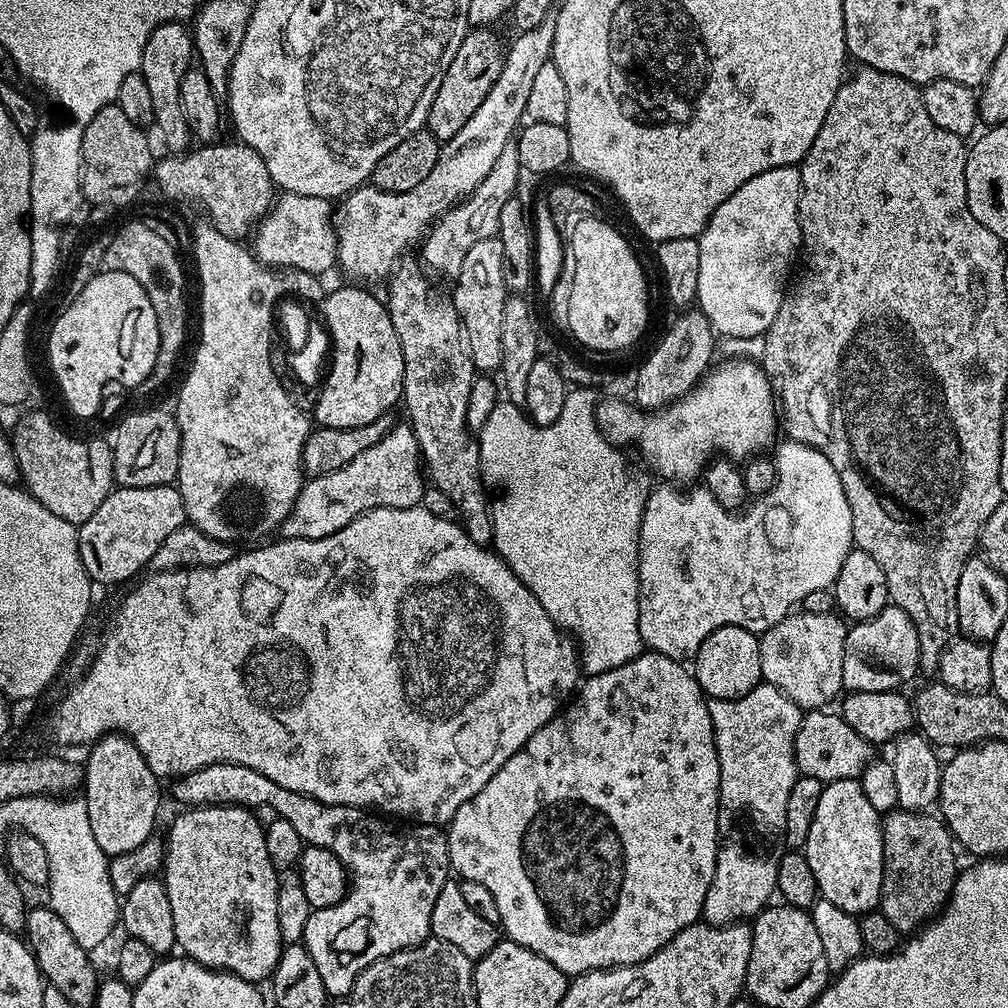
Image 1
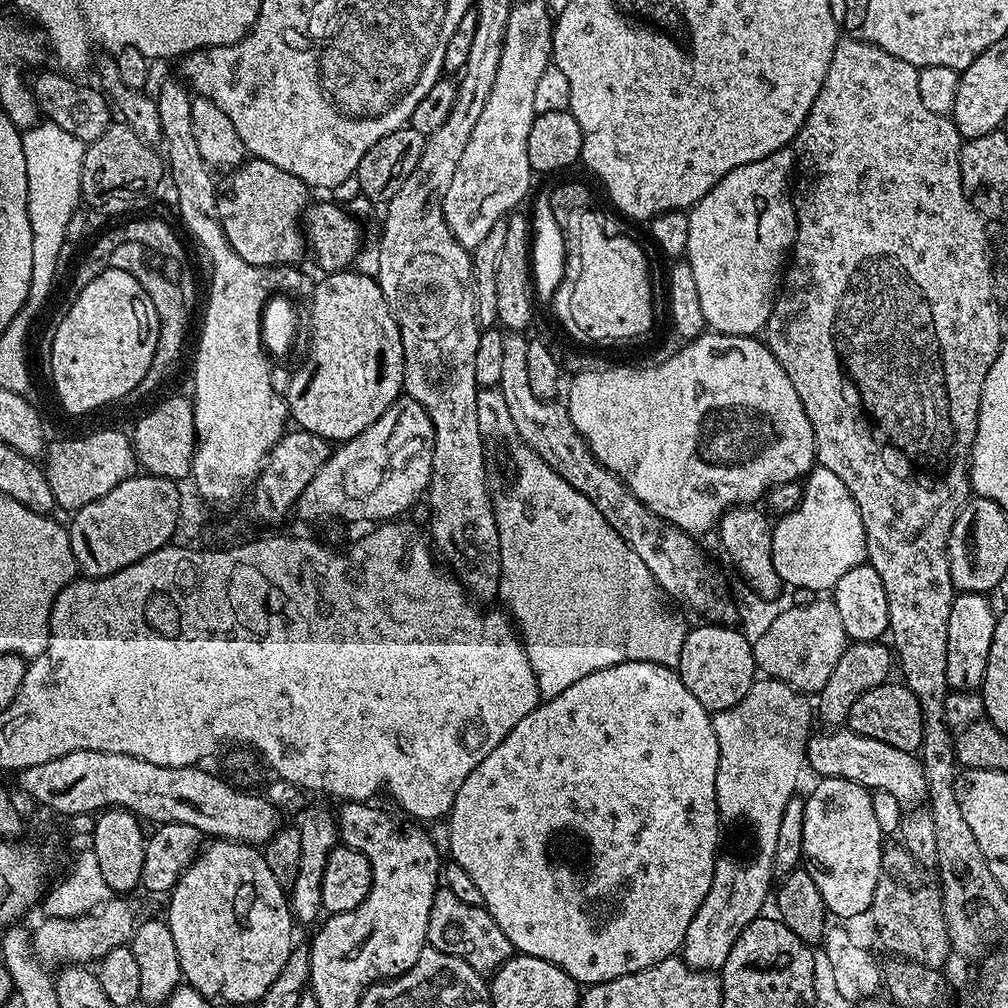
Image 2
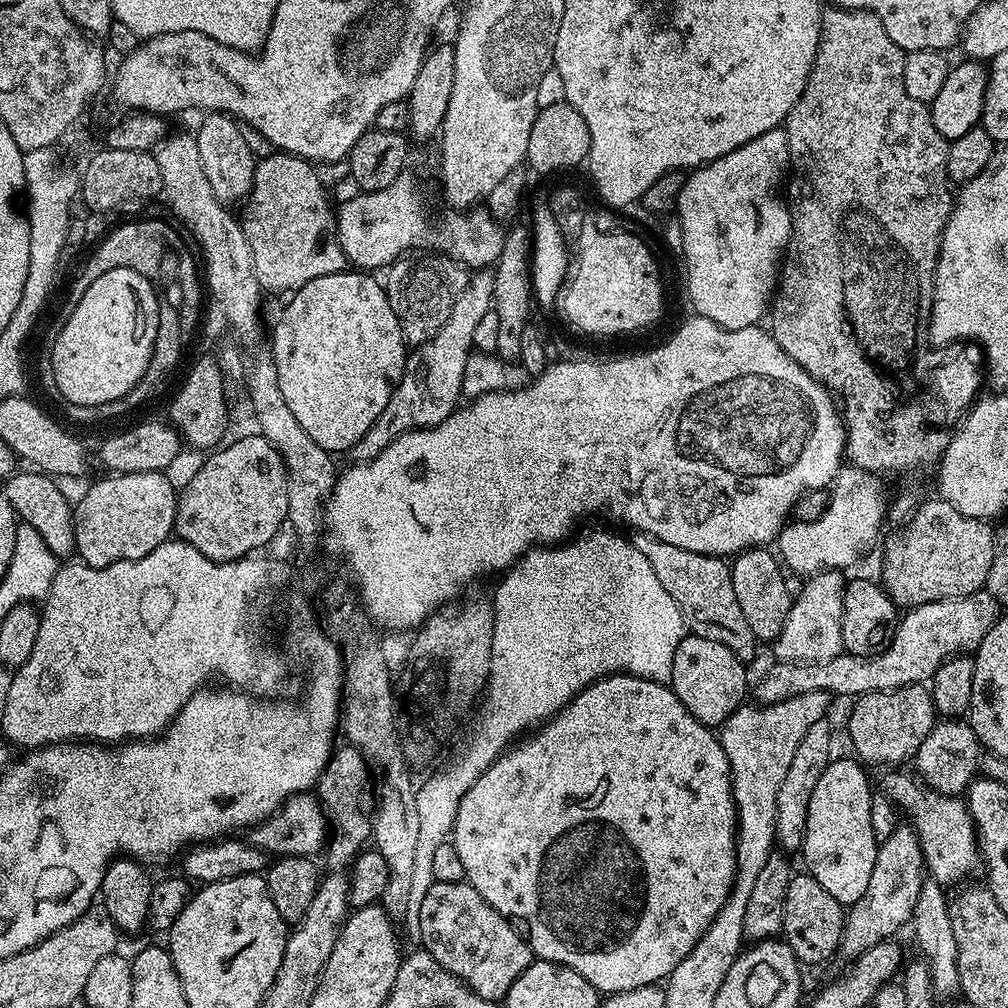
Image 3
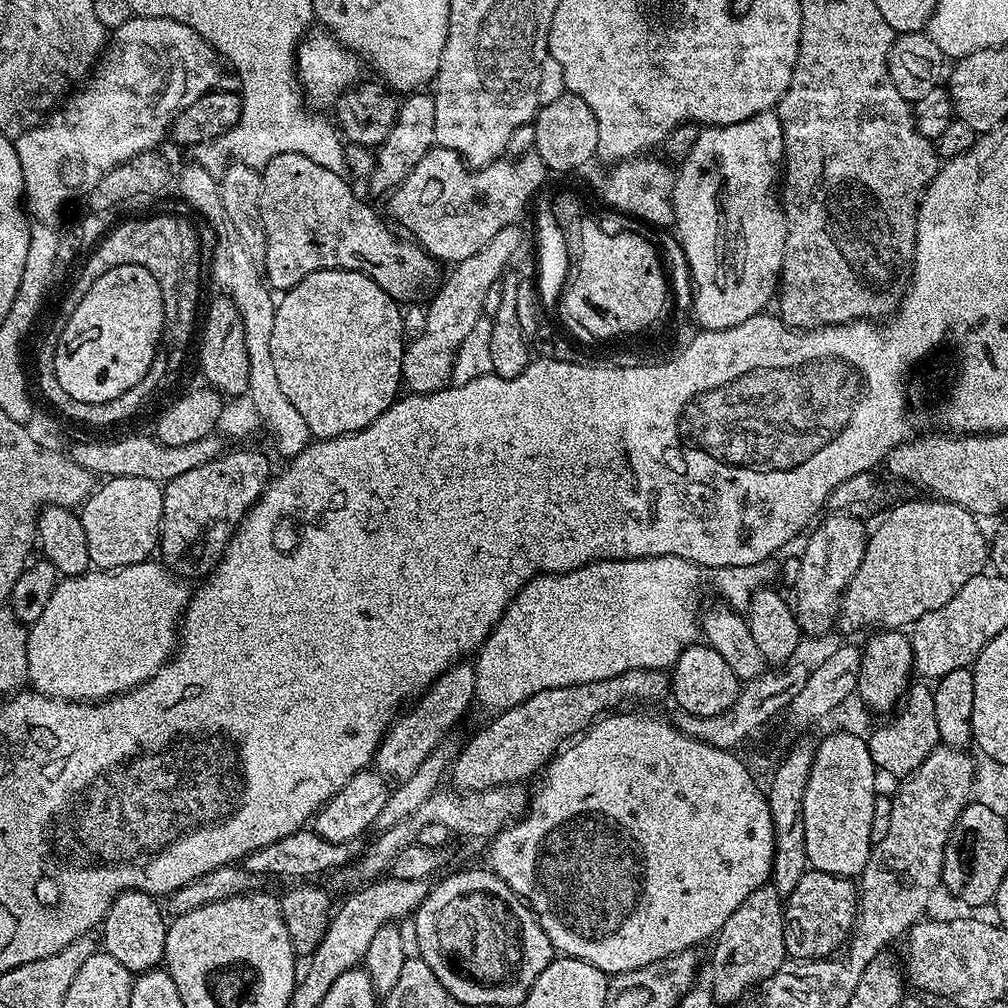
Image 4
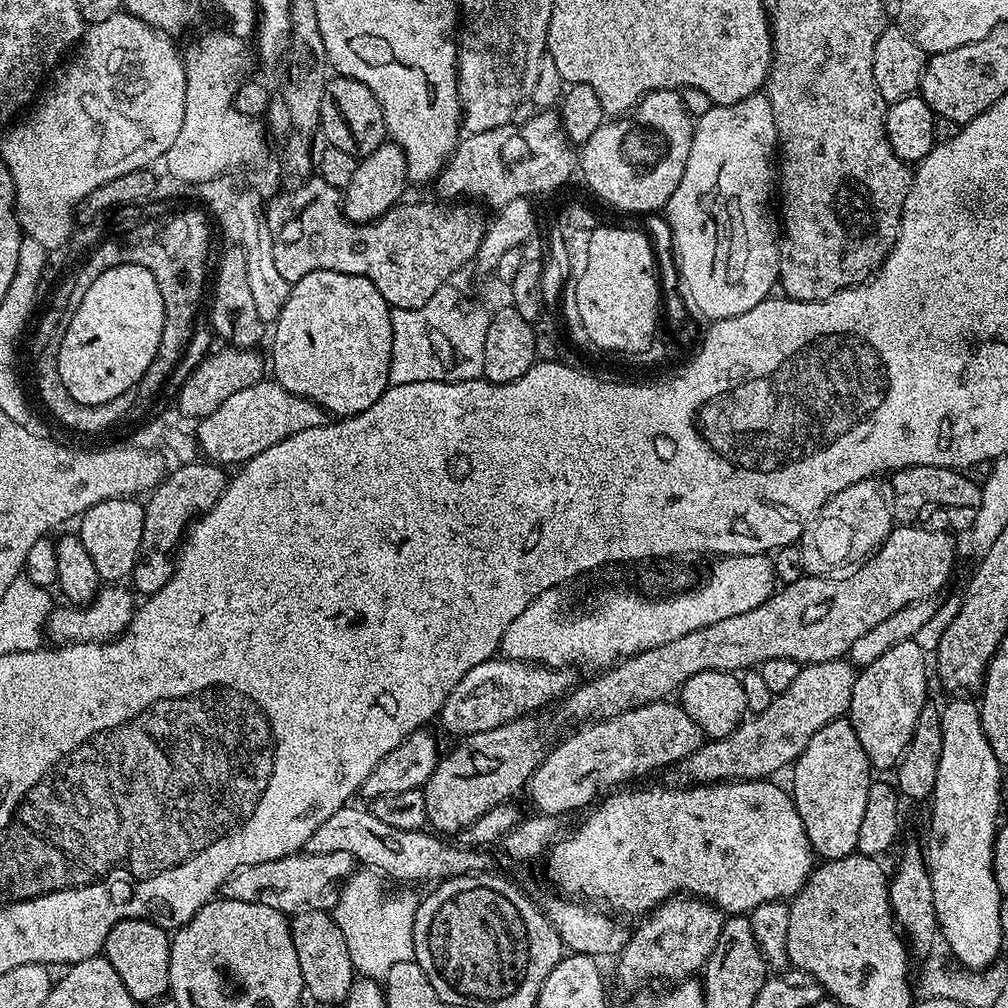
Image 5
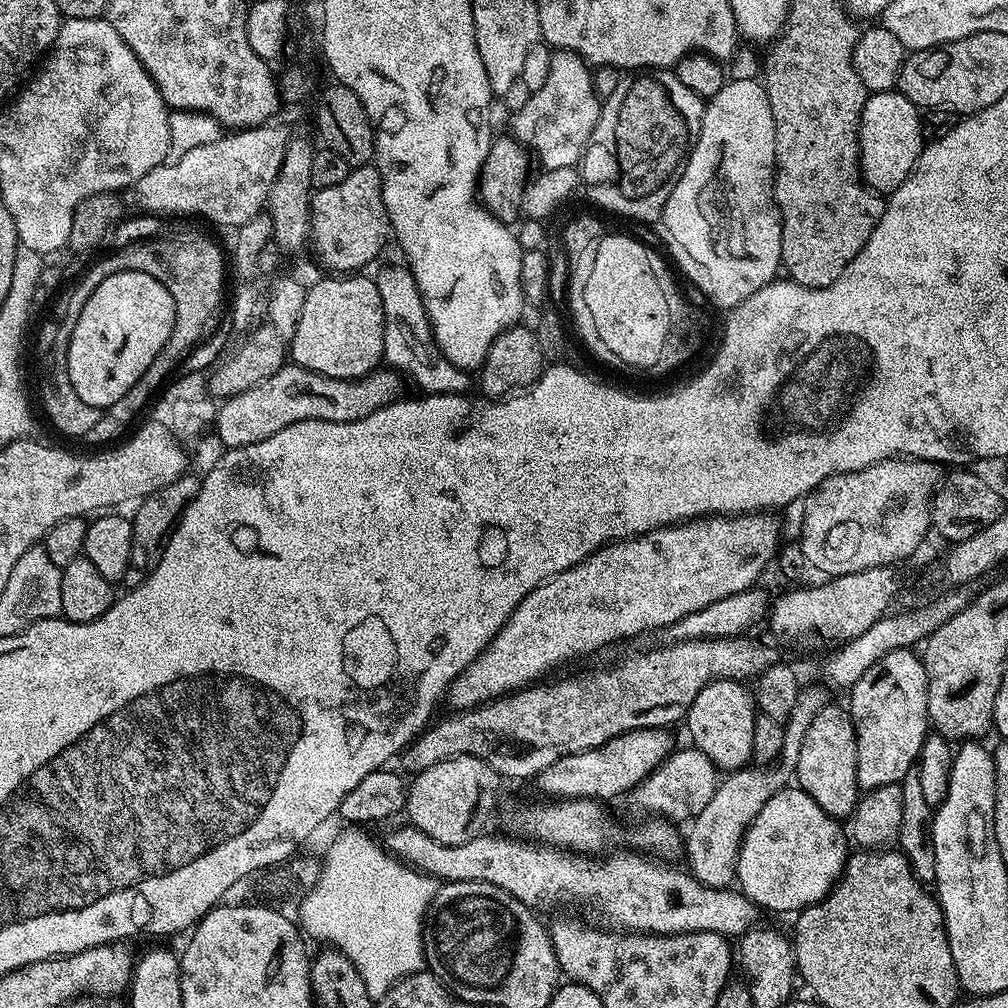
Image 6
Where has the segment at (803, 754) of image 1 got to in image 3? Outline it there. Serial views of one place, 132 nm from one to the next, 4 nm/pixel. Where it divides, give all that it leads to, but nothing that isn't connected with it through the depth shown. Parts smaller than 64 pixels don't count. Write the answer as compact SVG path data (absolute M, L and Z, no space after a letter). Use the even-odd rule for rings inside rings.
M908 770L885 771L888 773L884 776L883 795L889 796L897 809L912 819L910 824L920 843L927 875L941 886L963 885L967 881L964 879L982 864L976 827L967 803L960 796L941 796L911 771L904 771Z

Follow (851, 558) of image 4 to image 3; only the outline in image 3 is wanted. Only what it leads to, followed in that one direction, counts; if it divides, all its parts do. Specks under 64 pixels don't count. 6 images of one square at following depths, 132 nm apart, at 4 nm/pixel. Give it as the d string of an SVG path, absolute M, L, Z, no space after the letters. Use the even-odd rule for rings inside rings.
M825 570L807 577L801 592L795 593L790 614L771 645L777 661L786 664L821 664L844 652L842 642L842 598L846 576L840 570Z

